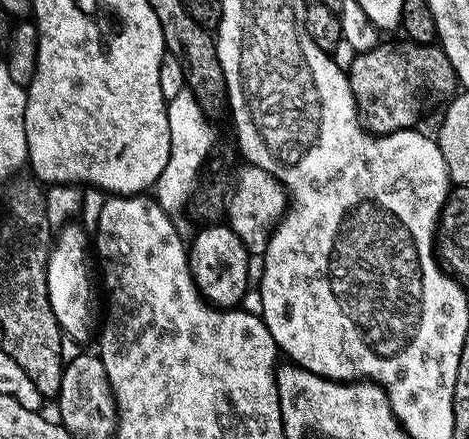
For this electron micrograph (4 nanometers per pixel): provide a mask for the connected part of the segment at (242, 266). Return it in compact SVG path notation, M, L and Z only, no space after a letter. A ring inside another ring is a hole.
M226 224L208 226L196 234L196 239L188 246L188 267L192 273L194 284L206 302L221 308L236 308L244 301L250 289L248 283L248 249L234 236L232 229Z

